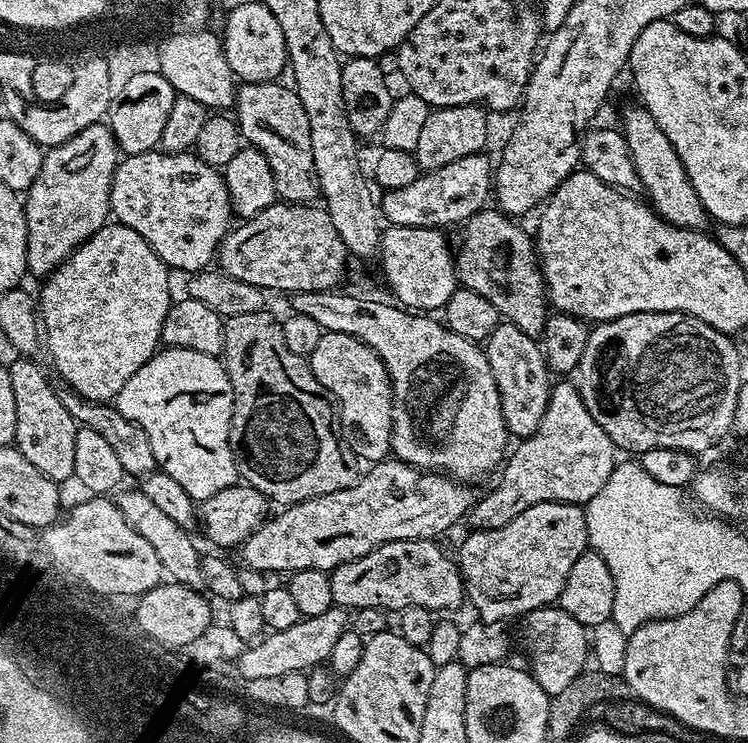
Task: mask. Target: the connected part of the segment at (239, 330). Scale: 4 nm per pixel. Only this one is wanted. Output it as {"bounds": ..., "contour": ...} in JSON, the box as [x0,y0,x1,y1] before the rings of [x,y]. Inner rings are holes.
{"bounds":[222,310,362,506],"contour":[[[265,310],[255,312],[254,314],[238,314],[237,316],[229,316],[224,320],[224,350],[222,353],[222,363],[230,378],[230,386],[234,394],[234,402],[232,403],[232,421],[230,422],[230,450],[232,457],[236,463],[237,477],[243,483],[249,484],[251,488],[257,488],[263,496],[268,497],[269,501],[280,503],[280,506],[289,504],[301,504],[310,498],[318,498],[326,494],[334,494],[338,490],[346,490],[350,486],[354,486],[356,481],[362,475],[361,465],[358,463],[358,457],[352,450],[352,445],[342,435],[342,429],[338,423],[337,413],[334,411],[334,401],[328,395],[326,389],[318,382],[318,378],[314,378],[312,373],[312,365],[307,359],[298,354],[294,354],[287,348],[284,341],[284,330],[279,319],[275,320],[270,314],[271,311]]]}

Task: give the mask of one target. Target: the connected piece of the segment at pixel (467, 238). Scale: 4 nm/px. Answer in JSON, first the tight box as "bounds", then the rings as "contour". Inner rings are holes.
{"bounds":[454,206,550,338],"contour":[[[485,206],[475,212],[462,225],[460,249],[457,247],[454,252],[456,271],[459,283],[494,302],[507,323],[518,326],[528,336],[540,338],[550,315],[550,301],[533,237],[520,224],[523,223],[496,206]]]}

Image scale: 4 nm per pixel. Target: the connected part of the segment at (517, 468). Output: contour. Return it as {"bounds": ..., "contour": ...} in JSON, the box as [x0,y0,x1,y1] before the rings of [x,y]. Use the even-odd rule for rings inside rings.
{"bounds":[467,382,618,530],"contour":[[[568,382],[568,384],[560,384],[551,389],[548,398],[548,409],[546,414],[542,418],[542,422],[538,426],[538,430],[534,432],[532,436],[521,439],[520,444],[511,449],[510,455],[507,457],[506,463],[503,465],[502,471],[499,473],[500,481],[496,484],[496,489],[489,494],[488,500],[477,499],[473,503],[467,517],[467,523],[472,523],[473,529],[481,528],[482,530],[490,530],[491,528],[497,528],[498,526],[506,526],[506,522],[514,522],[514,518],[518,518],[518,514],[522,514],[522,510],[530,510],[530,506],[538,506],[542,502],[559,502],[559,504],[579,504],[581,506],[587,505],[590,498],[594,498],[594,494],[598,494],[598,490],[602,490],[602,486],[606,486],[606,478],[610,478],[612,469],[616,467],[618,463],[618,449],[615,444],[612,443],[612,439],[606,434],[606,430],[602,430],[602,426],[598,426],[598,422],[594,422],[594,418],[590,414],[590,410],[586,410],[586,406],[582,402],[580,397],[580,390],[576,387],[575,383]]]}

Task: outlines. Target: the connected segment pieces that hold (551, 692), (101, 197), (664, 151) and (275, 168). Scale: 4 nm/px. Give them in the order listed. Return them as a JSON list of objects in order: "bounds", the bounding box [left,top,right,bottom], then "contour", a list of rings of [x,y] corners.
[{"bounds":[519,606,590,697],"contour":[[[559,606],[539,608],[519,617],[520,644],[528,655],[527,667],[538,682],[538,686],[549,697],[557,696],[570,682],[574,682],[585,671],[590,660],[590,632],[578,618],[566,614]]]},{"bounds":[22,122,117,278],"contour":[[[104,122],[86,126],[86,130],[74,134],[74,138],[45,151],[42,170],[38,170],[38,178],[34,178],[34,182],[28,187],[22,200],[26,218],[26,258],[28,272],[31,275],[46,278],[61,262],[71,256],[75,248],[82,247],[98,229],[109,223],[112,206],[112,176],[116,172],[117,163],[116,139],[112,137],[111,130]]]},{"bounds":[622,106,710,232],"contour":[[[643,106],[635,107],[625,110],[622,133],[628,140],[629,152],[641,187],[644,192],[648,191],[647,199],[651,207],[669,224],[695,232],[705,231],[709,227],[707,224],[710,224],[708,211],[702,206],[702,198],[698,198],[674,146],[670,146],[670,138],[662,134],[658,122],[654,122],[652,115]]]},{"bounds":[234,80,320,205],"contour":[[[267,80],[253,84],[241,83],[236,90],[234,119],[240,127],[240,135],[251,147],[264,155],[270,162],[270,170],[274,174],[274,186],[277,197],[289,204],[311,205],[320,192],[320,183],[316,180],[314,170],[314,154],[310,150],[310,118],[306,118],[306,110],[302,106],[302,98],[298,98],[295,87],[287,83]]]}]

